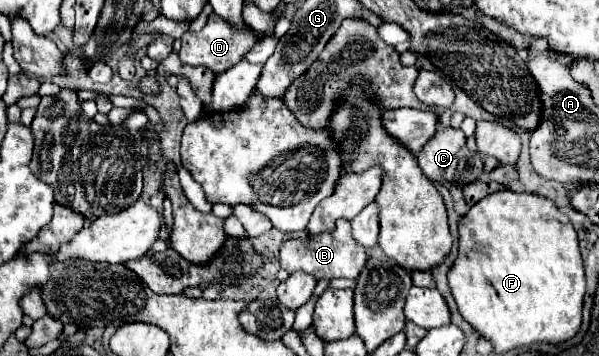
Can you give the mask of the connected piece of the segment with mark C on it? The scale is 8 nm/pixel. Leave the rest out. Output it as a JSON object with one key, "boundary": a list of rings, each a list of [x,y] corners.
{"boundary":[[[439,129],[431,141],[427,141],[427,145],[421,149],[421,153],[417,155],[417,163],[421,167],[421,171],[437,183],[443,183],[447,187],[465,187],[467,183],[473,183],[479,179],[479,175],[483,173],[483,155],[481,153],[471,153],[465,145],[465,135],[461,129]]]}

